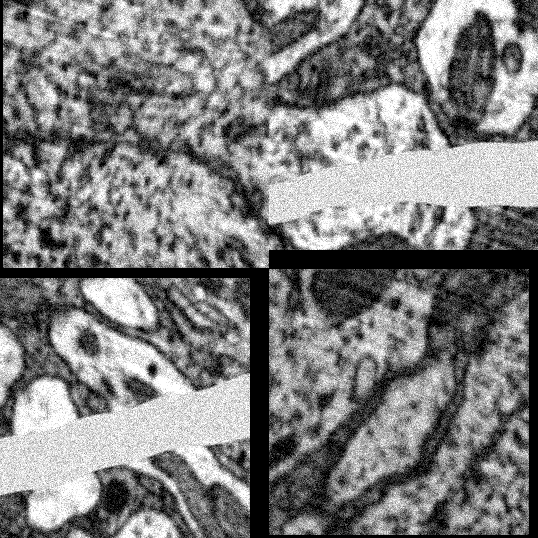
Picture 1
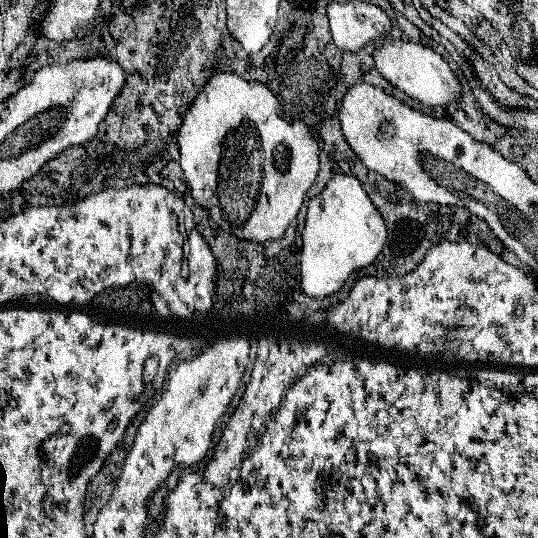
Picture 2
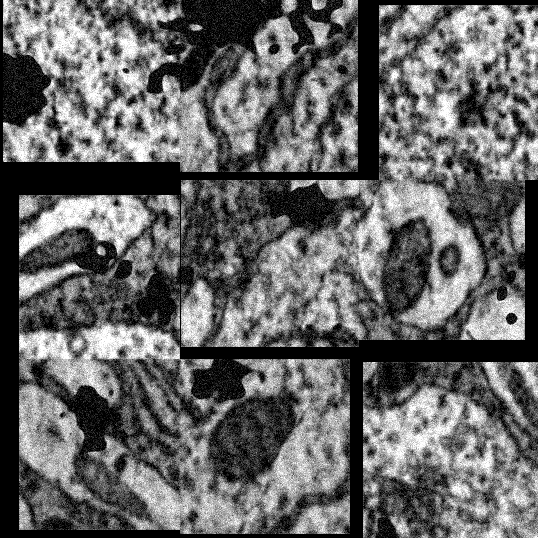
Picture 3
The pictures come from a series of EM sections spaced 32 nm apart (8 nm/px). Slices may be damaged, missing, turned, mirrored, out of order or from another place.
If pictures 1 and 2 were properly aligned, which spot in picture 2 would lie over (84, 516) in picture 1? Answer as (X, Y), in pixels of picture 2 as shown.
(371, 263)

